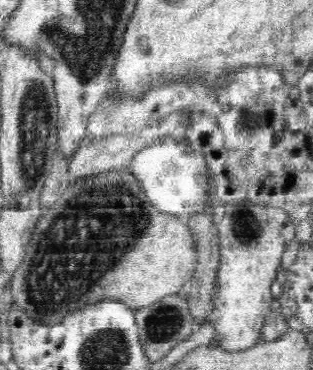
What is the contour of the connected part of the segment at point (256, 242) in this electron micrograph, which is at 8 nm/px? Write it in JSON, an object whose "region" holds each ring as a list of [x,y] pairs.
{"region":[[[248,201],[221,204],[225,215],[217,226],[220,265],[212,292],[212,310],[207,321],[215,327],[224,352],[247,351],[262,342],[265,318],[272,313],[271,286],[281,266],[286,245],[295,237],[297,223],[282,209],[258,207]]]}

